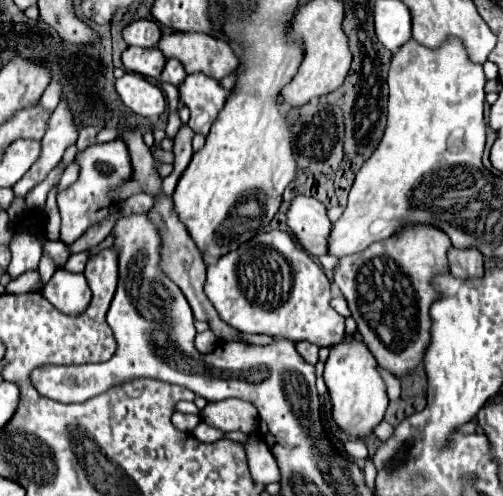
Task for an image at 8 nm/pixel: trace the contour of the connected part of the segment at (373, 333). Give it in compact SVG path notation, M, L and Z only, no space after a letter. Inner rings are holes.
M409 224L395 232L395 236L371 244L367 250L345 256L339 260L339 266L335 270L335 284L343 292L351 316L357 322L357 332L361 334L363 342L375 356L375 360L395 376L403 376L415 366L421 364L423 352L429 344L429 306L433 304L437 292L431 288L433 274L441 274L447 268L447 248L451 246L451 240L447 234L443 234L439 228L429 224Z

